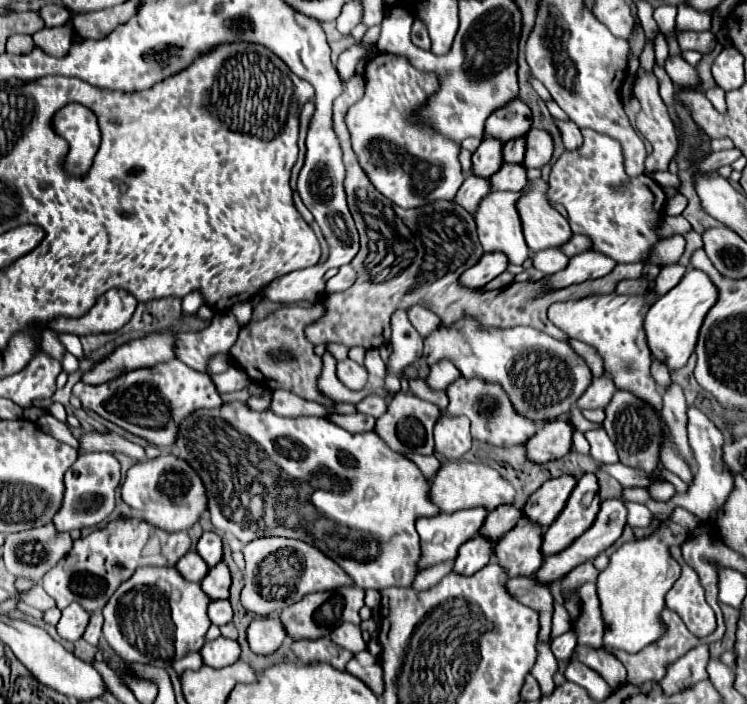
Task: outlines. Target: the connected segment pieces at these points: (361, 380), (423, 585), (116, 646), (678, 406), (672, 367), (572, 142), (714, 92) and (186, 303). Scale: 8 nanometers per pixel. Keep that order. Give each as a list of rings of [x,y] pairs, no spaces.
[[[346,359],[346,361],[340,361],[338,363],[338,369],[336,369],[336,375],[338,375],[338,379],[346,385],[346,387],[350,387],[352,391],[360,391],[360,389],[364,389],[364,385],[366,385],[366,369],[364,367],[360,367],[358,363],[354,363],[352,359]]]
[[[452,561],[442,563],[442,565],[436,565],[436,567],[432,567],[432,569],[426,569],[424,573],[418,573],[418,575],[416,575],[416,579],[414,579],[414,583],[412,583],[412,589],[416,589],[416,591],[428,589],[428,587],[432,587],[434,583],[438,583],[444,575],[448,575],[450,571],[452,571]]]
[[[140,567],[128,581],[124,581],[110,601],[104,607],[104,627],[102,635],[110,649],[120,655],[124,661],[146,663],[154,667],[168,669],[174,661],[182,659],[188,653],[200,651],[206,641],[206,631],[210,627],[210,619],[206,615],[210,599],[200,589],[200,583],[184,581],[174,567]]]
[[[672,383],[672,387],[662,393],[662,399],[664,399],[662,415],[664,415],[664,421],[672,435],[672,441],[678,449],[678,455],[684,459],[684,463],[690,469],[696,469],[696,461],[694,461],[692,449],[686,439],[686,407],[688,407],[688,403],[684,401],[682,389],[676,383]]]
[[[692,269],[680,279],[680,283],[674,289],[670,289],[666,295],[658,297],[650,305],[644,319],[648,347],[652,351],[652,357],[658,363],[664,363],[668,371],[678,371],[688,363],[688,357],[696,347],[696,339],[698,339],[700,325],[704,321],[704,315],[716,303],[716,297],[718,297],[716,287],[706,277],[706,273]]]
[[[554,119],[560,135],[562,135],[562,141],[564,141],[564,147],[566,149],[576,149],[582,145],[582,135],[580,135],[580,129],[576,127],[576,123],[572,121],[562,121],[562,119]]]
[[[714,85],[706,91],[706,97],[714,103],[714,107],[718,111],[726,111],[726,101],[724,101],[724,89],[720,85]]]
[[[190,293],[190,295],[186,295],[186,297],[182,299],[182,315],[186,317],[186,315],[196,313],[198,307],[200,307],[202,303],[204,303],[204,301],[202,301],[202,297],[200,297],[198,293]]]

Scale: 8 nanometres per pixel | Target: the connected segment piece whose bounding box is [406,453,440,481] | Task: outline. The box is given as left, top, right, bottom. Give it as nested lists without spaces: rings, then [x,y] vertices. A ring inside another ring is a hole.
[[[408,453],[406,457],[410,457],[418,469],[422,471],[422,475],[430,481],[430,477],[434,477],[438,473],[438,467],[440,467],[440,461],[436,459],[436,455],[418,455],[418,453]]]

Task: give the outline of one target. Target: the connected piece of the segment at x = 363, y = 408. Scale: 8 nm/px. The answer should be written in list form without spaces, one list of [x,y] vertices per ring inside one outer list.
[[[366,395],[360,403],[356,403],[356,411],[358,413],[364,413],[364,415],[372,415],[372,417],[380,417],[384,411],[388,409],[386,405],[386,399],[380,397],[380,395]]]

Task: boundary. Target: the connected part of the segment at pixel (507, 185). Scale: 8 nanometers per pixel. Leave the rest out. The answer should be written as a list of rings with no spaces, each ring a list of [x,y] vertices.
[[[502,165],[492,177],[490,177],[490,191],[522,191],[528,185],[526,181],[526,169],[522,165]]]

